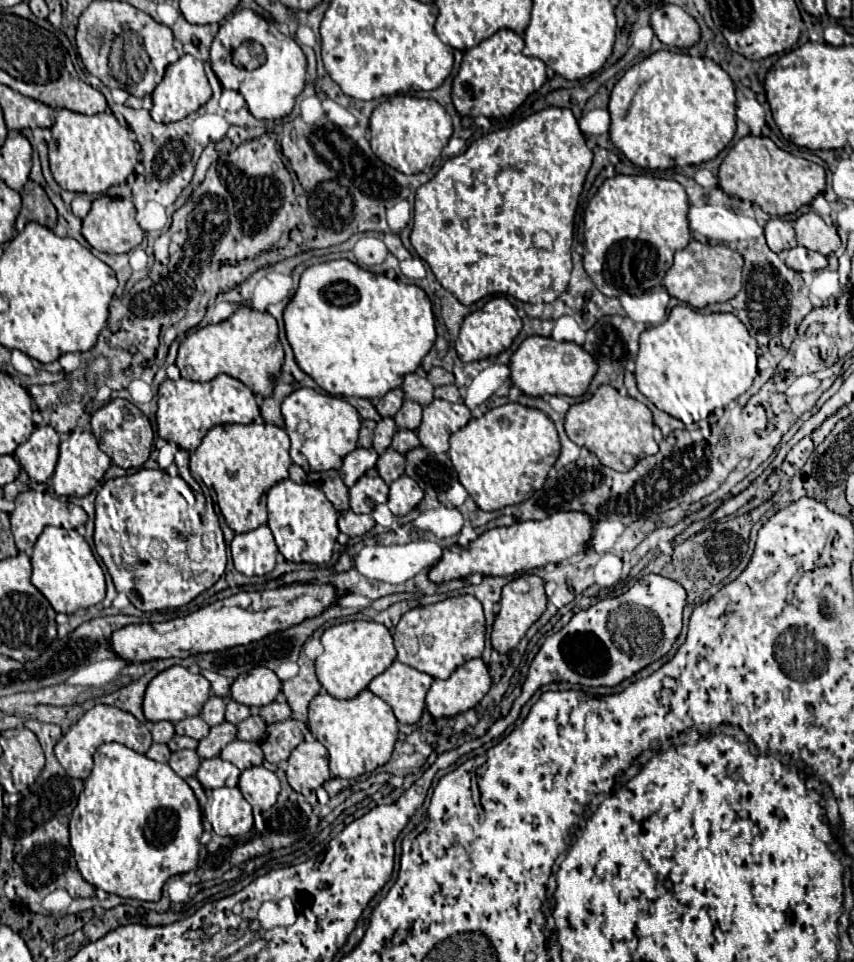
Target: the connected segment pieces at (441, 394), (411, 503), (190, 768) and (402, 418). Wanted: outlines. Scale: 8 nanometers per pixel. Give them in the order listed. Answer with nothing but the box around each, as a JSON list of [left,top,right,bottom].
[[435,384,459,402],[387,476,423,516],[169,750,201,778],[395,400,421,430]]

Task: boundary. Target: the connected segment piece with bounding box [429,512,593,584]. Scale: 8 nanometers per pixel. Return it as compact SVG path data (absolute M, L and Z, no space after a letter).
M555 512L545 520L525 520L515 522L509 528L491 528L465 546L453 544L445 548L439 562L431 566L429 580L441 584L457 578L467 578L471 574L507 576L547 564L557 564L583 552L583 544L587 544L591 538L591 528L593 522L585 512Z

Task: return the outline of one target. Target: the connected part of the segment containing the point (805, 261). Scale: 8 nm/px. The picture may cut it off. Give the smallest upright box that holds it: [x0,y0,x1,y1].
[779,246,827,272]

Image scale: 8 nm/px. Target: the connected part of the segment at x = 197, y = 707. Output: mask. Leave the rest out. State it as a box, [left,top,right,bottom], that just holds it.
[143,666,211,722]

